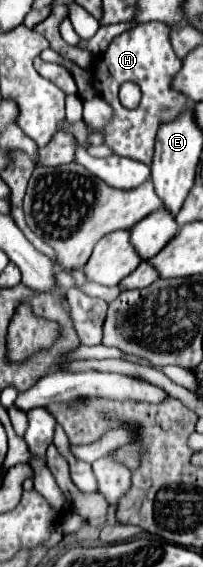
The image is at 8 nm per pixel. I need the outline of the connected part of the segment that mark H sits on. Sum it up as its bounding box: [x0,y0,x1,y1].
[87,21,187,165]

